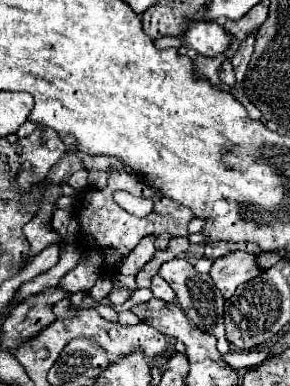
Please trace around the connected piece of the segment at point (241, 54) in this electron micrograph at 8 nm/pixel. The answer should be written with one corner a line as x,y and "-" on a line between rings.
250,32
250,36
246,36
246,40
240,44
238,52
232,58
232,66
234,66
234,72
236,72
236,82
244,80
244,72
248,68
252,52
254,52
254,32

